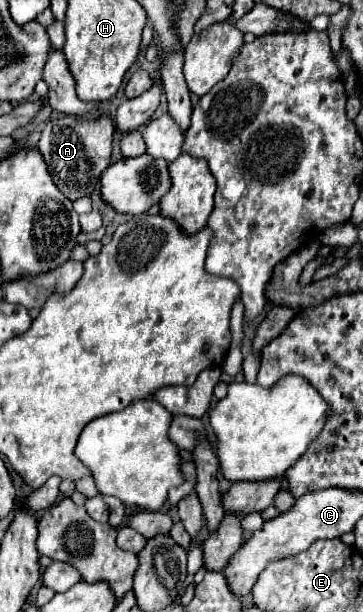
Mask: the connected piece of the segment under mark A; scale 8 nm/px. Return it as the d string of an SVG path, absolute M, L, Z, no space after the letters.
M108 114L98 118L82 118L82 116L62 116L56 124L46 126L42 130L42 138L38 142L38 150L42 152L48 170L54 178L54 184L62 194L70 200L78 200L82 196L90 196L100 182L100 174L110 164L112 158L112 136L114 136L114 120Z

